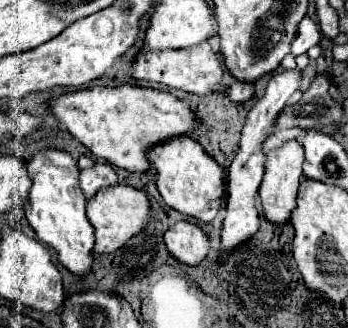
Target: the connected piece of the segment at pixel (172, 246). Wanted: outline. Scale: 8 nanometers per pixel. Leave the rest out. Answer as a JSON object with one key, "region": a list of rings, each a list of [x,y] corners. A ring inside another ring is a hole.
{"region":[[[189,220],[175,222],[165,232],[167,250],[183,264],[195,266],[209,254],[209,238],[207,234]]]}

